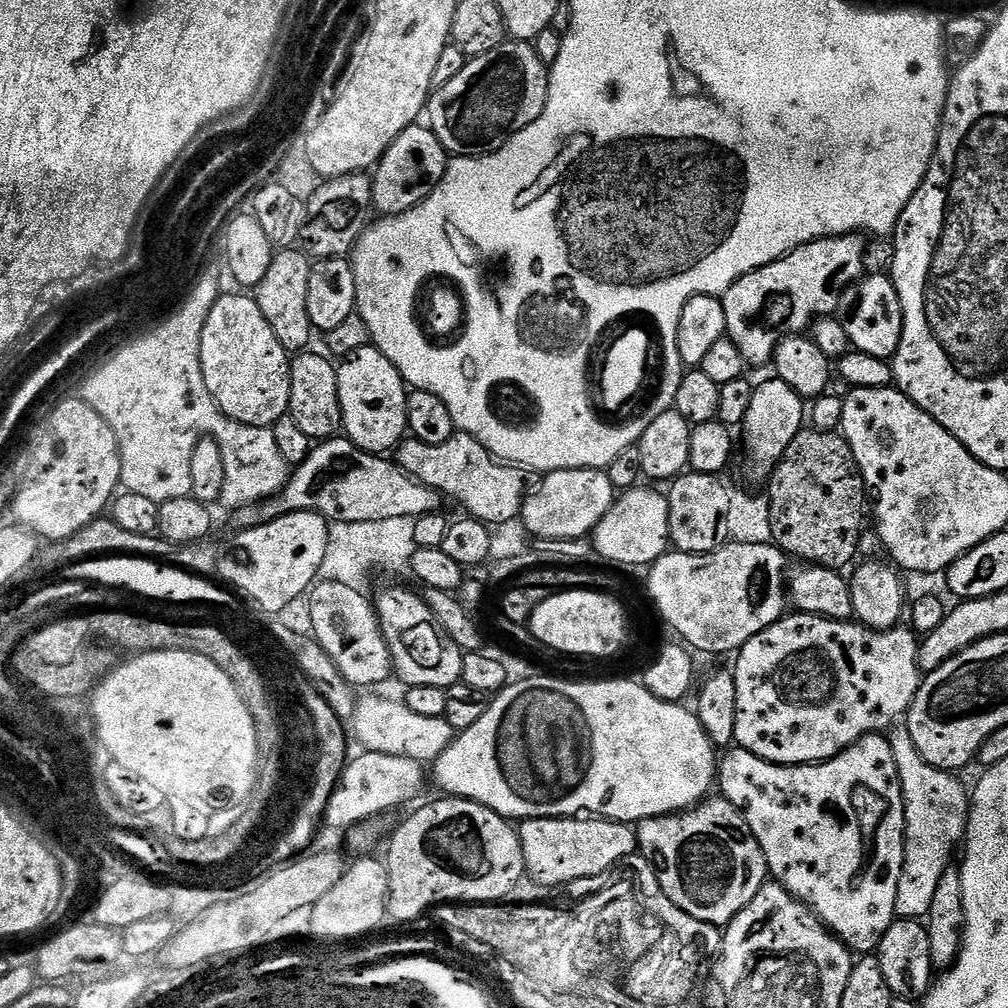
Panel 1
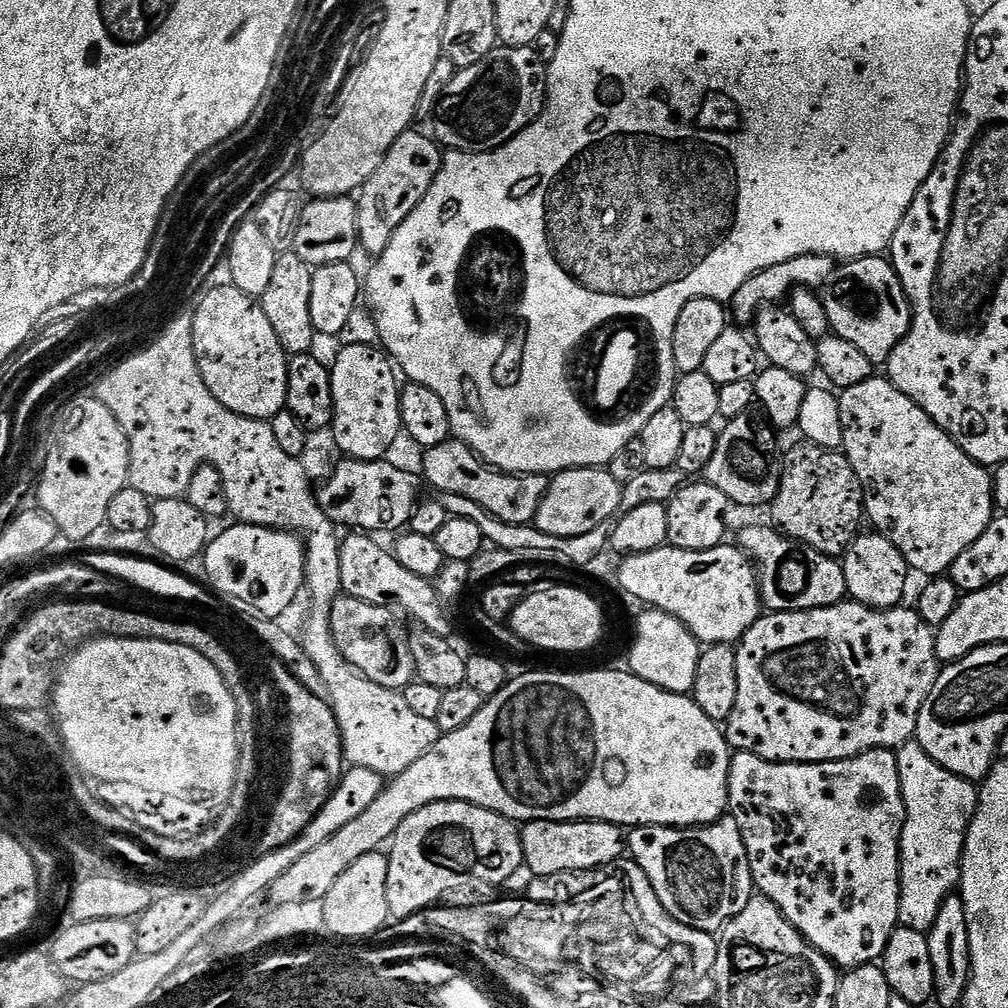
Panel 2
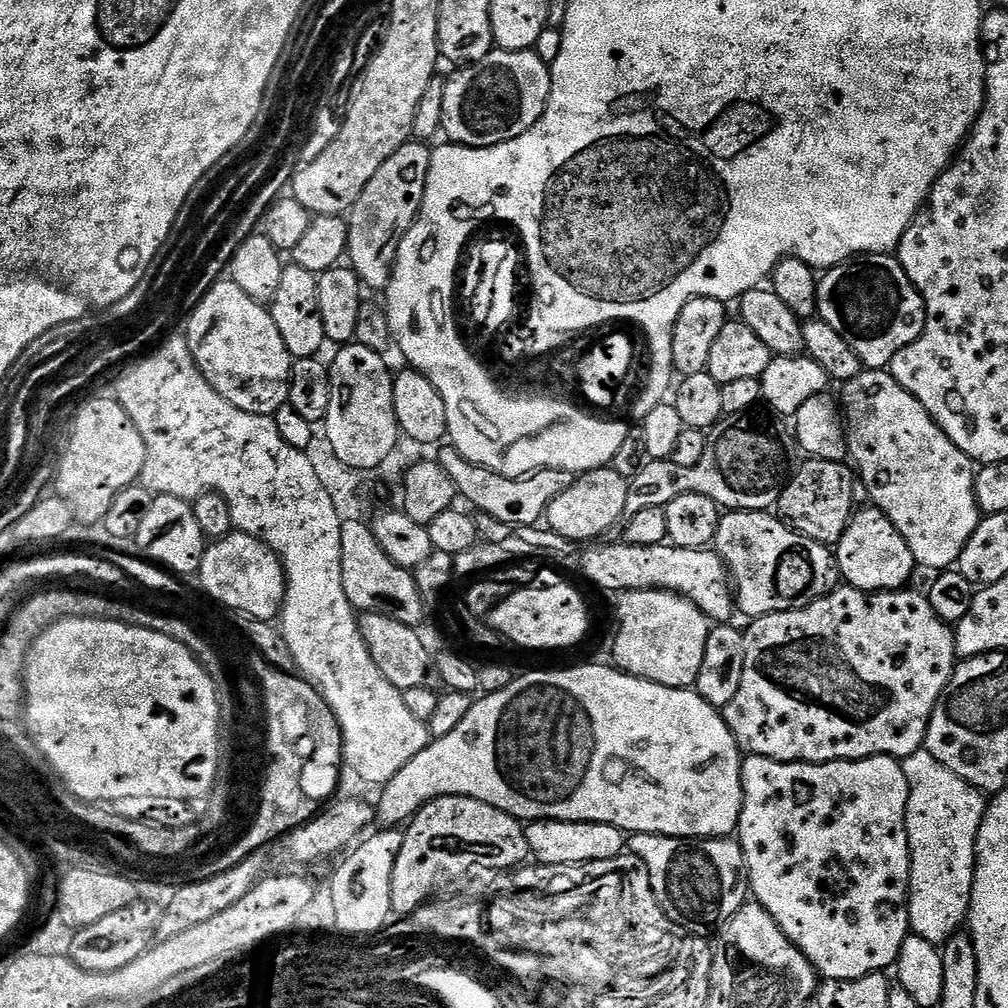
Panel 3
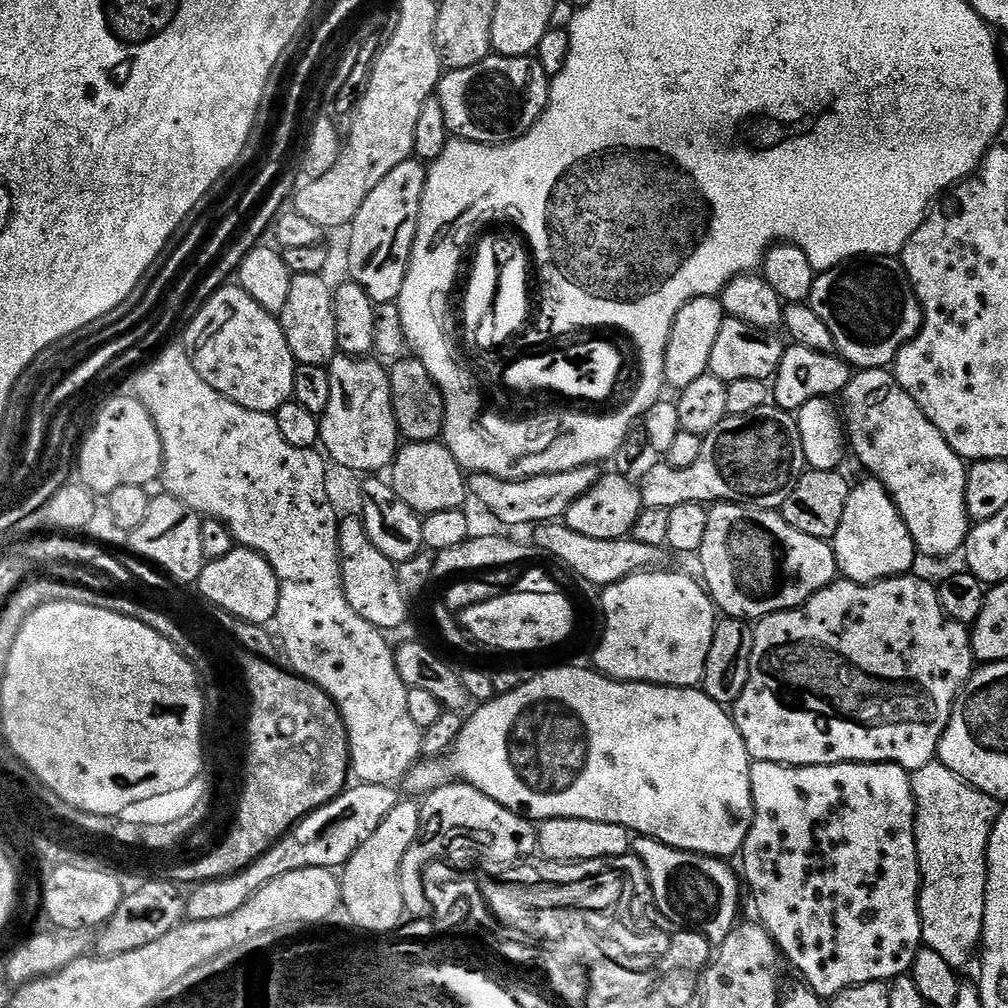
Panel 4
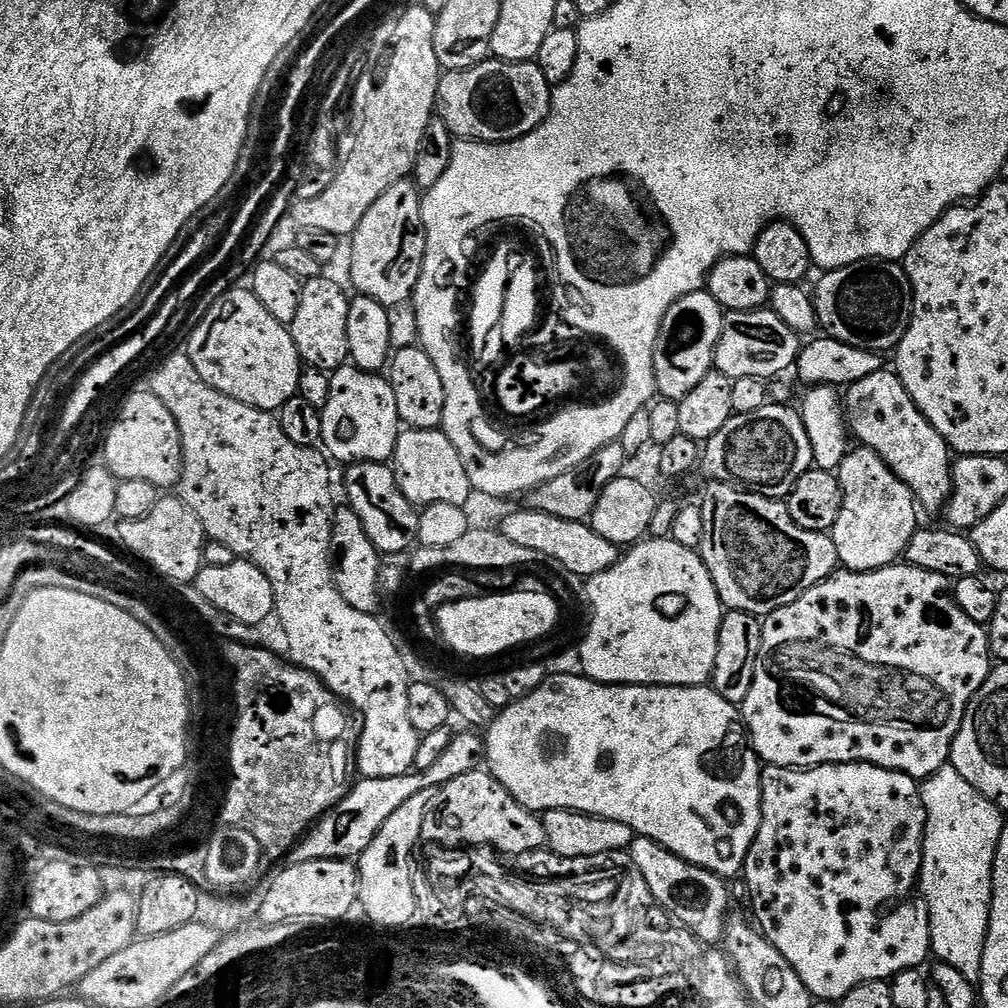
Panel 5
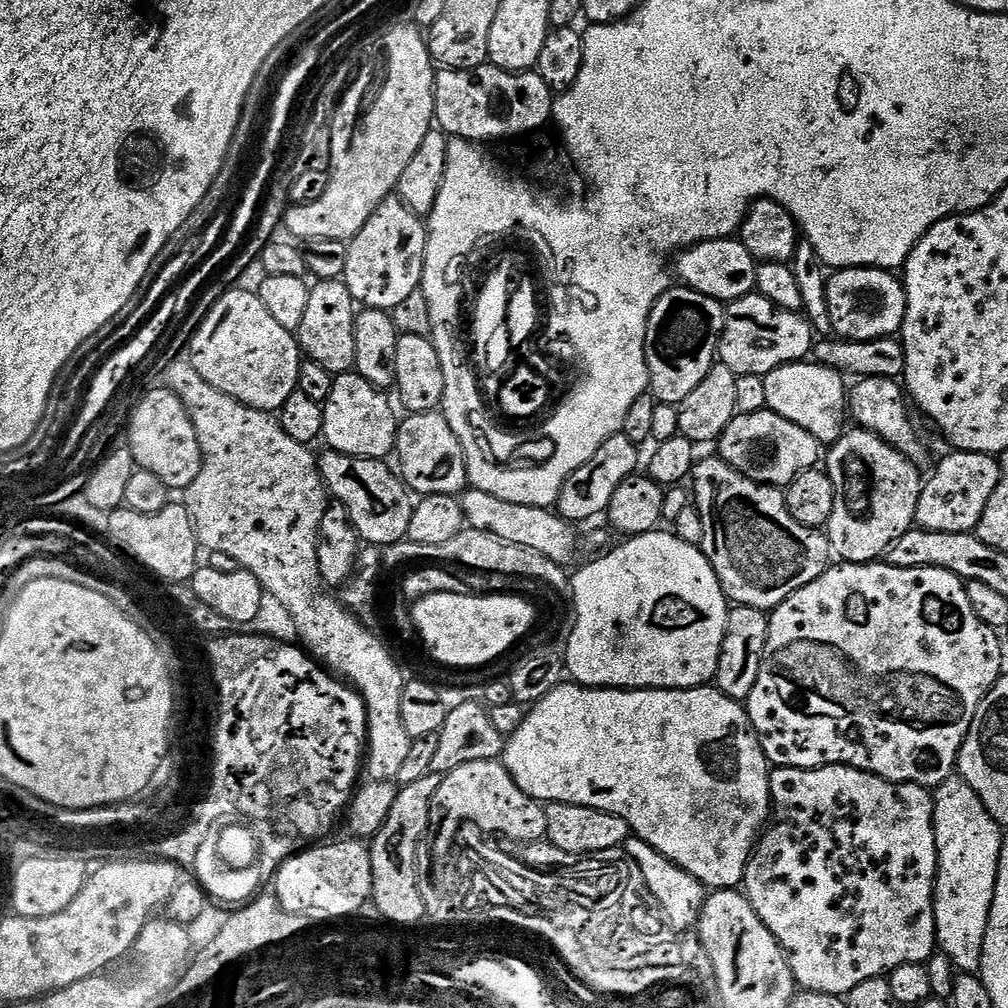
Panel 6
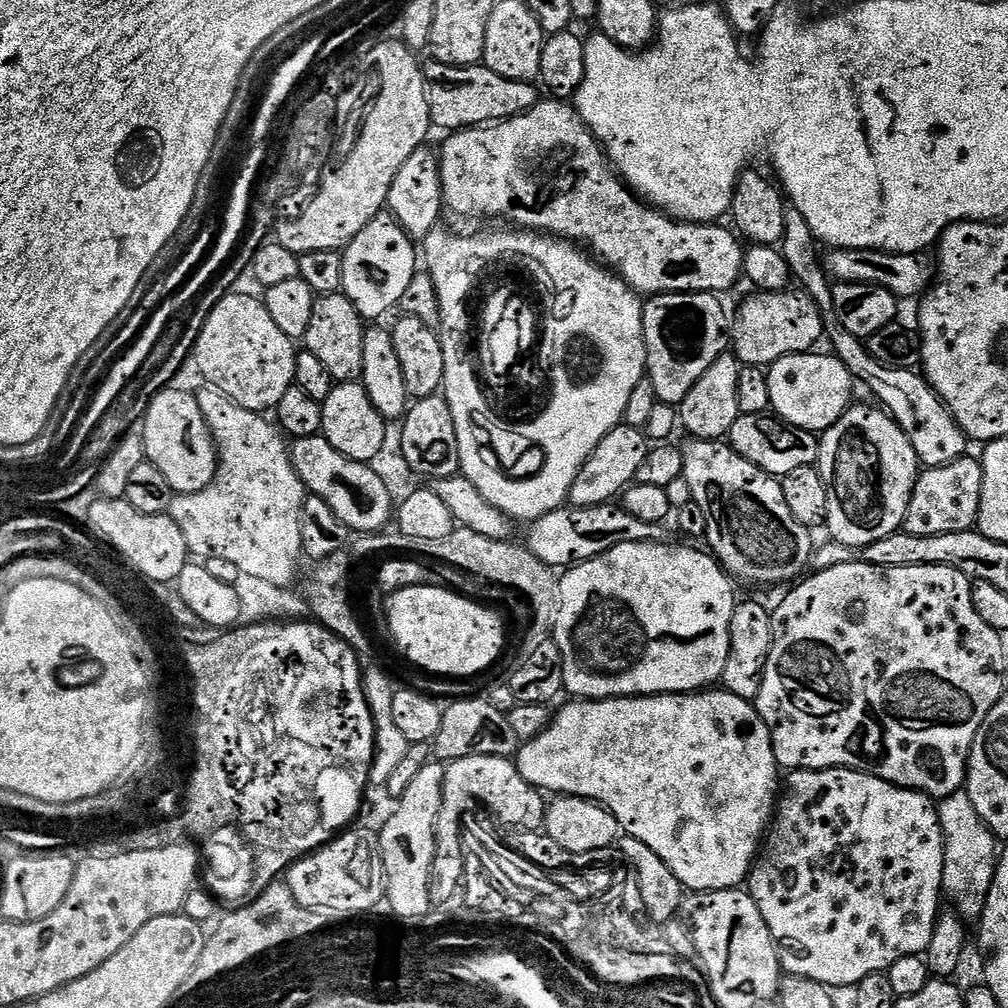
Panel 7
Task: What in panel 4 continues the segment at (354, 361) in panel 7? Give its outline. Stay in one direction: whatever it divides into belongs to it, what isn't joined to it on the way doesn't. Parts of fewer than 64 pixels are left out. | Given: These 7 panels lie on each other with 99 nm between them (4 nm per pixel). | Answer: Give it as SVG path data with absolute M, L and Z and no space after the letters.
M302 274L293 276L290 282L290 294L286 297L286 306L278 313L290 354L294 354L297 364L327 366L338 354L336 335L334 334L333 285L324 281L323 275Z

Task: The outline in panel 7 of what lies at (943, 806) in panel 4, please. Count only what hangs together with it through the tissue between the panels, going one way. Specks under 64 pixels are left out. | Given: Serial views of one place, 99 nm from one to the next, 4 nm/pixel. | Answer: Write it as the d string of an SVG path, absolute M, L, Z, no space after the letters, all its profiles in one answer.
M961 790L939 801L940 825L944 835L944 887L943 891L956 903L955 911L965 921L979 921L984 903L996 873L998 838L986 826L984 819L970 802L967 791Z

